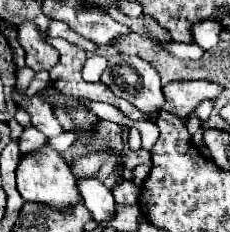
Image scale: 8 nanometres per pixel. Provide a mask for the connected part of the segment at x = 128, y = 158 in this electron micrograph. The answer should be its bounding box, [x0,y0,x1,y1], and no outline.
[123,127,151,169]

